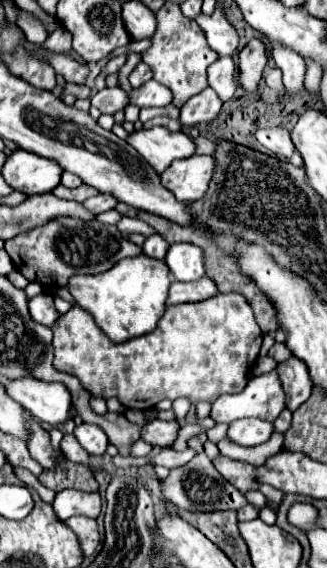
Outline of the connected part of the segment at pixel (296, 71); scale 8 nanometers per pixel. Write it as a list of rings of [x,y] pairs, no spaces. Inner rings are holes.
[[[273,43],[271,47],[271,57],[275,59],[277,67],[283,71],[283,85],[289,93],[301,93],[305,91],[305,61],[301,61],[301,57],[297,53],[293,53],[291,49],[279,47]]]

